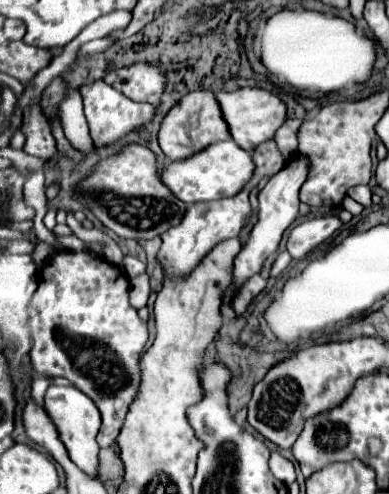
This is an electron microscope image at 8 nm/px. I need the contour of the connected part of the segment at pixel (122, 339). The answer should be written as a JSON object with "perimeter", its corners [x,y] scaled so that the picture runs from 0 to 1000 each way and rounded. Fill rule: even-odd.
{"perimeter":[[[157,508],[141,512],[126,532],[100,549],[100,581],[75,613],[75,662],[85,678],[85,698],[75,711],[75,727],[90,759],[100,763],[167,763],[203,791],[234,804],[260,832],[265,860],[249,881],[254,905],[280,905],[321,852],[332,820],[342,816],[357,775],[362,775],[362,715],[378,694],[378,650],[352,638],[352,626],[332,613],[332,569],[290,532],[234,516],[224,508],[183,512]],[[265,711],[285,711],[290,719],[254,719]]]}

